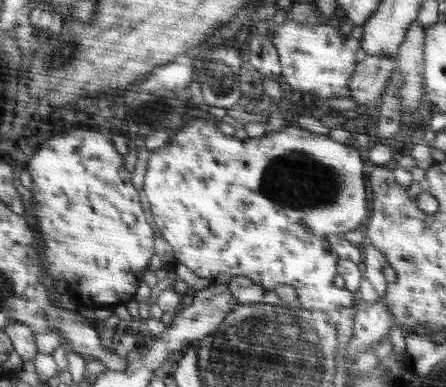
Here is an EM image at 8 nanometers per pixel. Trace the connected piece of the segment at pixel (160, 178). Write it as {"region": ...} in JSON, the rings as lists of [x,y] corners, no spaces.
{"region":[[[202,119],[188,121],[169,139],[169,145],[158,148],[147,159],[147,169],[144,179],[143,191],[151,207],[153,223],[162,232],[164,239],[171,245],[174,257],[186,265],[198,277],[208,279],[211,285],[227,284],[236,276],[248,276],[248,279],[263,286],[264,289],[274,290],[278,284],[290,284],[296,288],[296,299],[300,300],[301,309],[308,311],[339,310],[342,307],[351,307],[356,295],[346,289],[340,289],[334,284],[336,265],[340,257],[330,247],[326,237],[328,235],[345,234],[347,231],[358,230],[364,225],[368,217],[368,199],[366,198],[366,181],[364,181],[364,161],[361,154],[347,144],[341,144],[325,134],[314,134],[296,125],[294,121],[276,132],[269,131],[259,138],[241,140],[236,136],[225,135],[218,130],[216,123],[206,122]]]}

